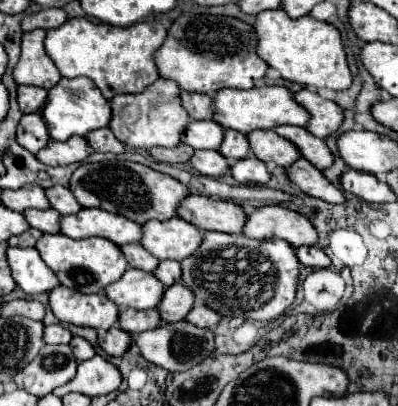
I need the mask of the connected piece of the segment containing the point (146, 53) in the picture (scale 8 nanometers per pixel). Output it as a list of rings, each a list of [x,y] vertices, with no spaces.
[[[79,17],[67,19],[57,29],[49,29],[45,37],[45,51],[61,69],[63,77],[89,77],[101,89],[105,99],[111,101],[119,93],[137,93],[159,77],[155,51],[163,45],[165,37],[167,29],[155,19],[121,29]]]

